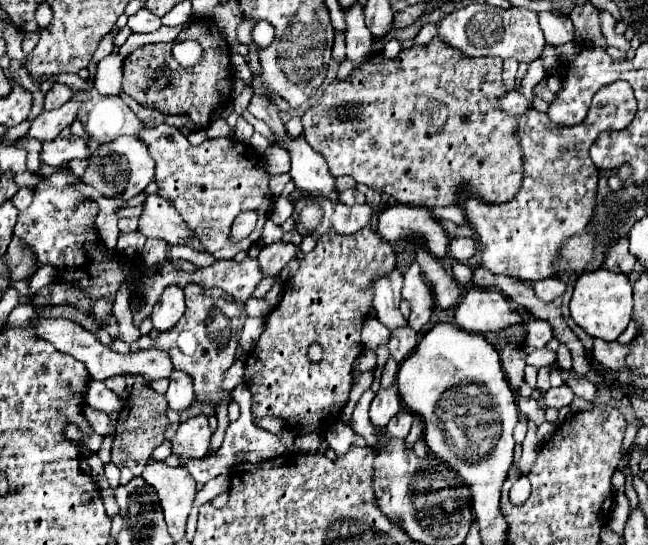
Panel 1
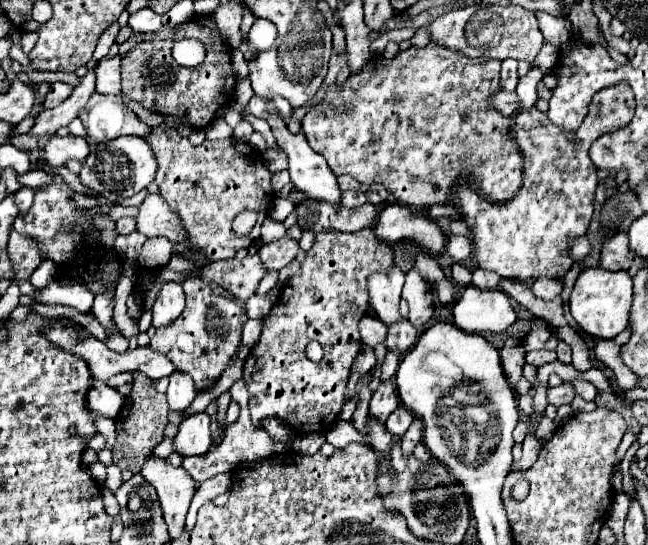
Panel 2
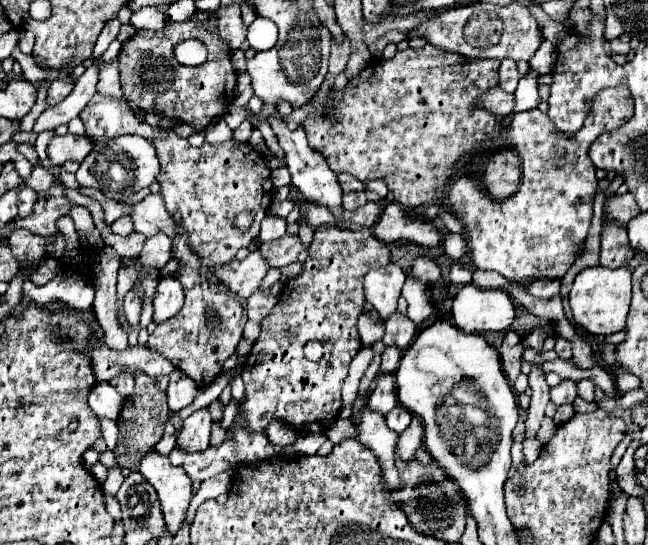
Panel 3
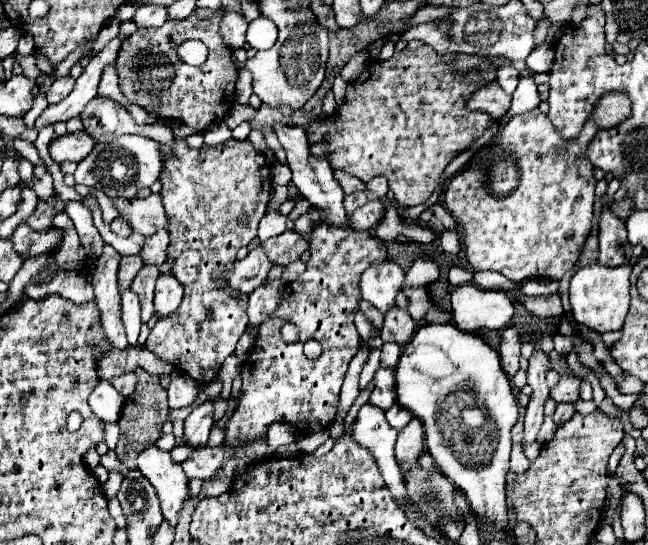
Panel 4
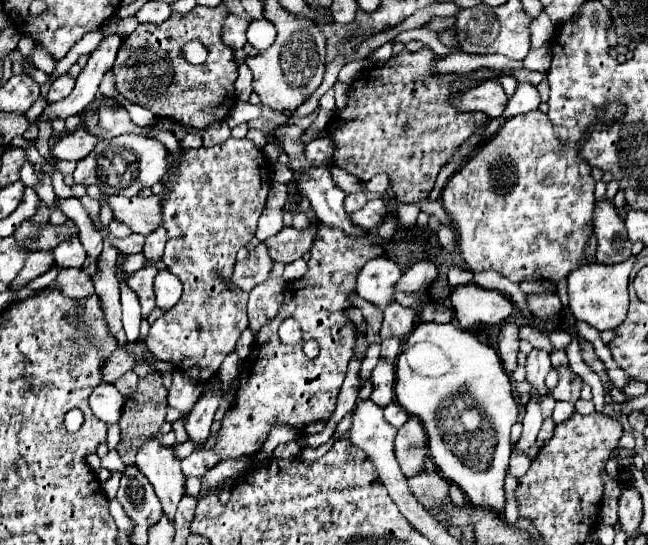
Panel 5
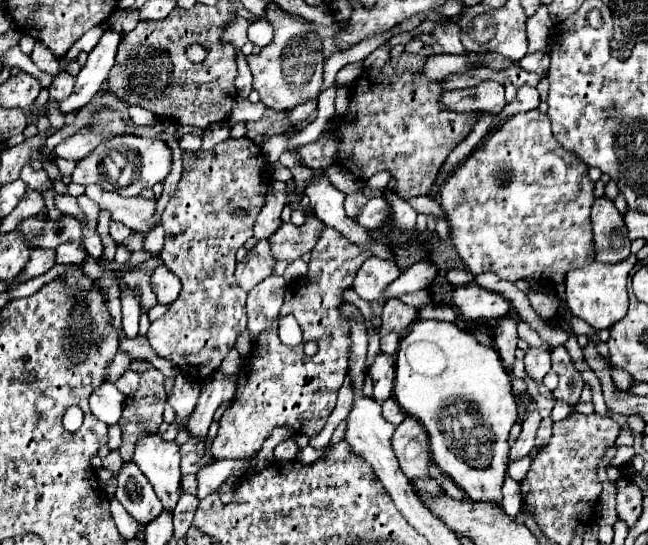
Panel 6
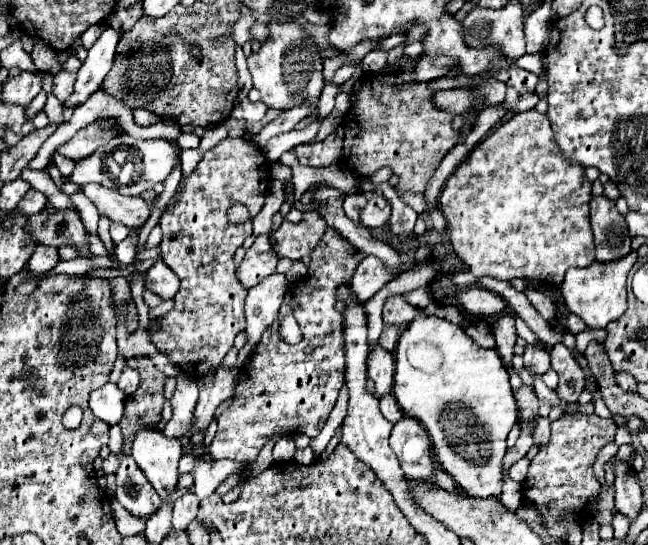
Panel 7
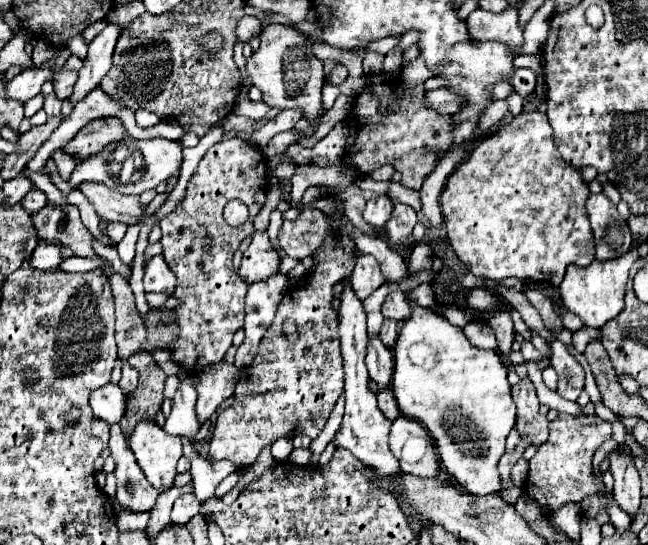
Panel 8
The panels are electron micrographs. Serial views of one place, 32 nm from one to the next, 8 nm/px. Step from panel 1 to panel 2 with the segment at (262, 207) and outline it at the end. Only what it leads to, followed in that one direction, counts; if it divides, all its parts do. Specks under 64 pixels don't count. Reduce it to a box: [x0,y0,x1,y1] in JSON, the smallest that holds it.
[144,124,274,262]

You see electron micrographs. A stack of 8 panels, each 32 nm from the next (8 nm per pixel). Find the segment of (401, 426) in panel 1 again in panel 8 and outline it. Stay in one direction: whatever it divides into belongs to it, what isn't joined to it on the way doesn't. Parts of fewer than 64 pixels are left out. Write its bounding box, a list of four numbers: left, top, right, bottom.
[378,388,402,422]

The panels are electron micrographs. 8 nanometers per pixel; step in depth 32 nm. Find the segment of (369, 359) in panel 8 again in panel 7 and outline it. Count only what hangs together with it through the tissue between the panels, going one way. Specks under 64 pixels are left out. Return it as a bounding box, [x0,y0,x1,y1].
[368,346,394,400]

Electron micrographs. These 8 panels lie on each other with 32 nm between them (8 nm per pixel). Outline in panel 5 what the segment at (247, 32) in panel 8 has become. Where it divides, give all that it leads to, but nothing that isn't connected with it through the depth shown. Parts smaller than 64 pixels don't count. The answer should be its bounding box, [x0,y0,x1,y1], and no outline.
[222,14,248,50]

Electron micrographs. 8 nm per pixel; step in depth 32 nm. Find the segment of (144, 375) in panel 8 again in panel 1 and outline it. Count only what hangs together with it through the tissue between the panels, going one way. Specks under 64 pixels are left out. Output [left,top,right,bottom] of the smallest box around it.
[112,376,168,476]

